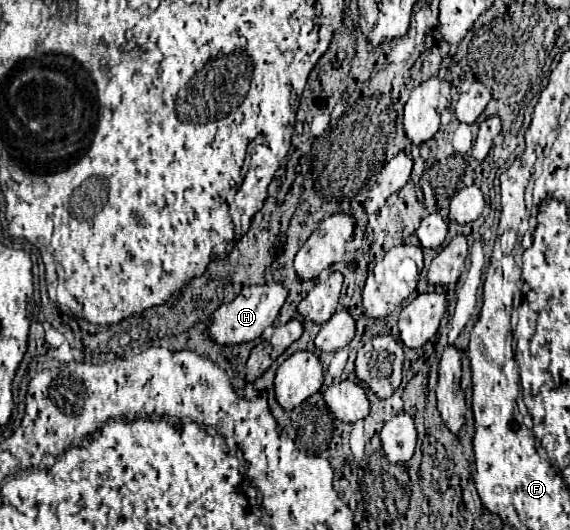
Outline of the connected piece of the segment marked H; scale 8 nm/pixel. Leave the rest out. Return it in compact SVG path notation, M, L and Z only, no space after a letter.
M267 281L263 285L251 285L245 287L231 303L221 305L215 313L213 319L207 327L207 333L221 345L237 345L237 343L247 343L253 341L257 337L261 337L261 333L273 325L273 321L277 319L283 303L287 301L289 289L283 283L277 281Z

